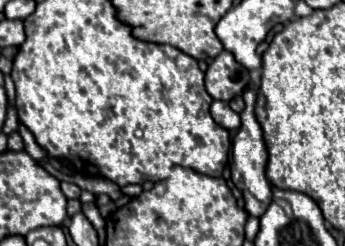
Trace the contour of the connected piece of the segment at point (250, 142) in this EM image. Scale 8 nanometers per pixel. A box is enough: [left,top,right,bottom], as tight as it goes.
[230,88,272,218]

